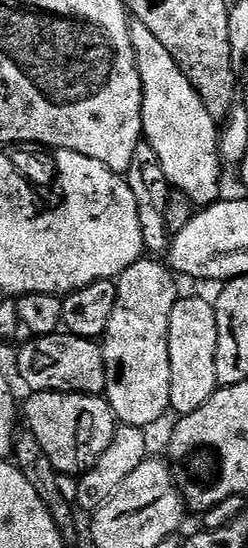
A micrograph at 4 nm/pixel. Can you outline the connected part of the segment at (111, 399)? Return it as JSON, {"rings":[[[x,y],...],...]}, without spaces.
{"rings":[[[142,259],[127,267],[116,278],[117,298],[111,323],[103,338],[101,350],[107,367],[107,383],[103,394],[114,418],[120,424],[148,430],[164,413],[170,412],[171,351],[169,328],[171,307],[179,299],[177,281],[168,264],[157,259]]]}

